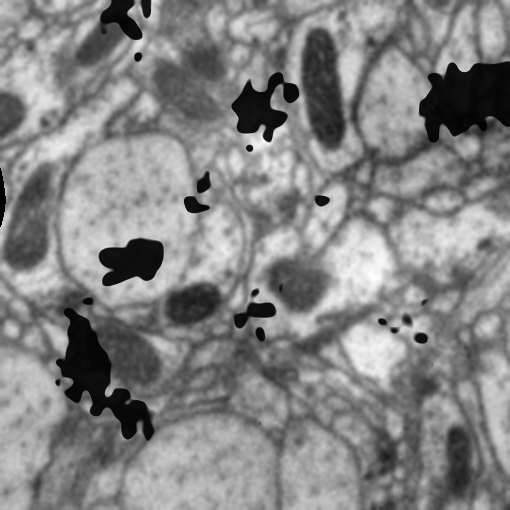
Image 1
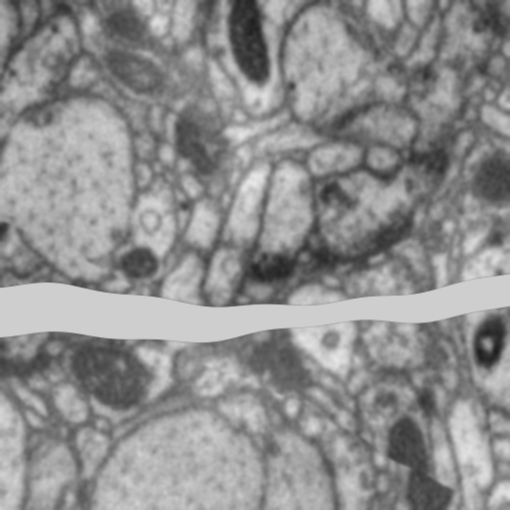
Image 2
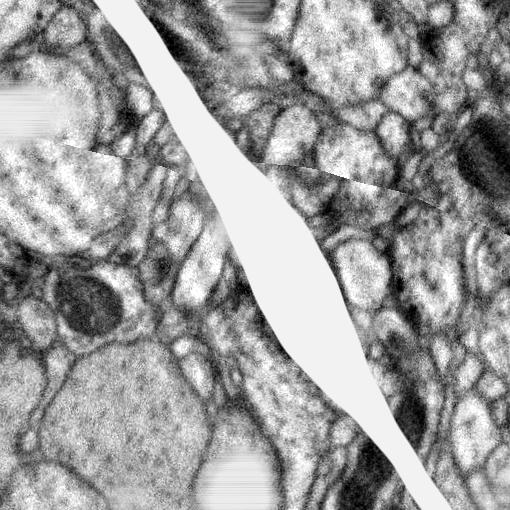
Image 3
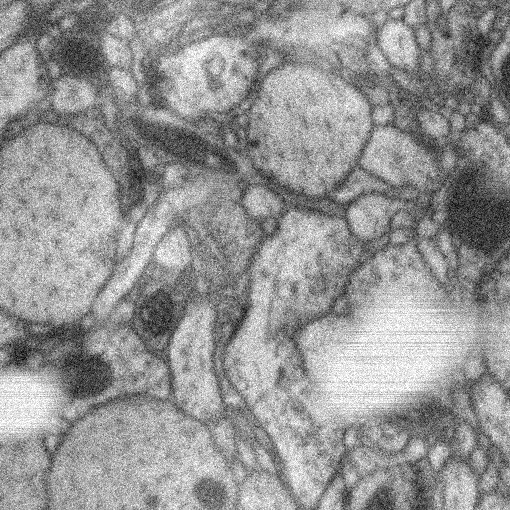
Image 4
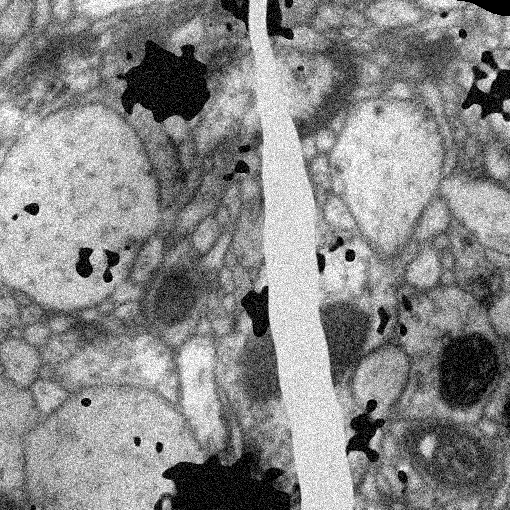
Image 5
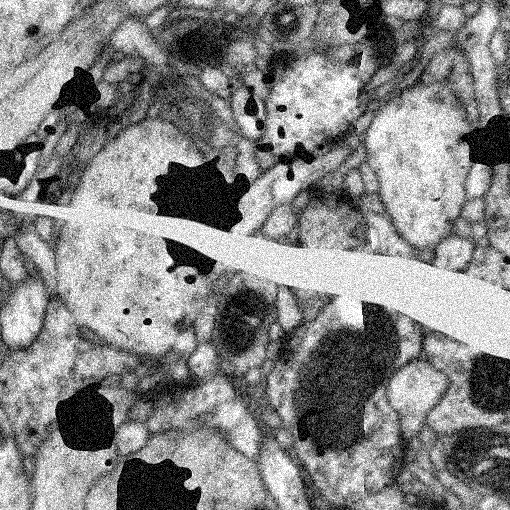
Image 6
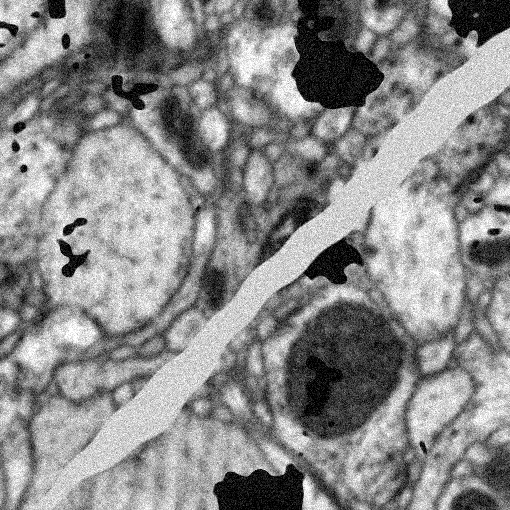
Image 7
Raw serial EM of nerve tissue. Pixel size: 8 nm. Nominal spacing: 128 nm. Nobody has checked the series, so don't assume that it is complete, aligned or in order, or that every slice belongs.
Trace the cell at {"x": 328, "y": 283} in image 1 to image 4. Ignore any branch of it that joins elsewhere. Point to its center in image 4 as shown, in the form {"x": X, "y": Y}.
{"x": 261, "y": 202}

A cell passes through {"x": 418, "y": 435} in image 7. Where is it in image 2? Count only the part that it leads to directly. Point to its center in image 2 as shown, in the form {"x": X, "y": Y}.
{"x": 328, "y": 335}

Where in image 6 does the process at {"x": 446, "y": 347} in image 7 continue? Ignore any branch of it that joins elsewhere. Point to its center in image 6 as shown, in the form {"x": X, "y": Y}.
{"x": 453, "y": 255}

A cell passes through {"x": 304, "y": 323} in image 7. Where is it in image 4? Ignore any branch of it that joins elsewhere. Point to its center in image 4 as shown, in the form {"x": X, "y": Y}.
{"x": 297, "y": 274}

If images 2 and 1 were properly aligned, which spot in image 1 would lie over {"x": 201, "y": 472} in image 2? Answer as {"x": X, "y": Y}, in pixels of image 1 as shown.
{"x": 227, "y": 472}

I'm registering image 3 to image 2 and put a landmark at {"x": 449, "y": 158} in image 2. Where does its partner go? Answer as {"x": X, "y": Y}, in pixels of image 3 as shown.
{"x": 445, "y": 125}

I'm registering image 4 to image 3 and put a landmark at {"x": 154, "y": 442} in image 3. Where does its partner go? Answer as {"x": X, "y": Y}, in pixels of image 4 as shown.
{"x": 173, "y": 489}

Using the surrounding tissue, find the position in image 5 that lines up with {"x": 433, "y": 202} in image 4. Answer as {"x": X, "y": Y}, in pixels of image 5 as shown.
{"x": 491, "y": 251}

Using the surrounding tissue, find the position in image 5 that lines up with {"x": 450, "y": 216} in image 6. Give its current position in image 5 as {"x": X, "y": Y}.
{"x": 414, "y": 247}

